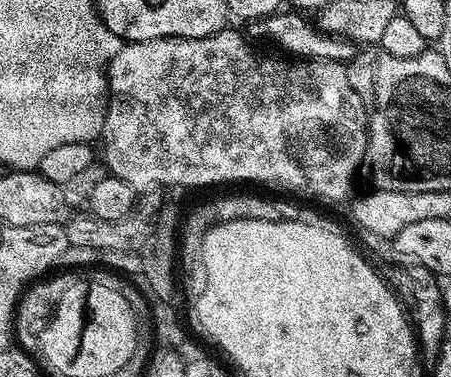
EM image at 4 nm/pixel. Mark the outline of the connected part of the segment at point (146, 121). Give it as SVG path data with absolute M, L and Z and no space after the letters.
M223 28L212 36L203 38L157 38L143 42L127 42L119 48L108 67L108 105L101 137L101 141L106 142L104 162L109 173L124 180L124 184L132 184L132 188L139 192L147 188L162 188L158 186L210 186L213 182L275 182L278 186L287 186L290 190L299 190L300 193L311 194L314 198L345 203L355 193L354 177L366 162L368 137L368 111L361 96L350 87L346 66L341 62L323 58L273 58L270 54L253 50L244 35L230 29Z

